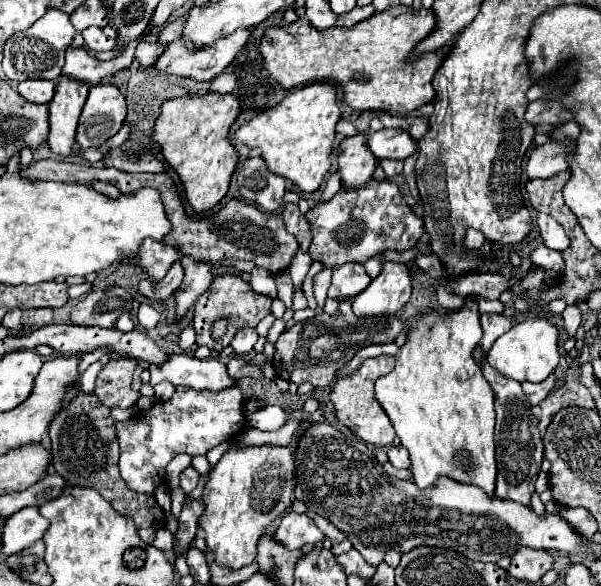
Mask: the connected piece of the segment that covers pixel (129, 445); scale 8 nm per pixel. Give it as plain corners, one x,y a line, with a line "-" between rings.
178,386
170,400
156,402
138,418
116,422
120,444
120,474
130,490
154,496
156,488
164,484
166,464
176,454
206,454
214,446
234,440
244,424
244,396
238,386
224,388
222,392
198,392

